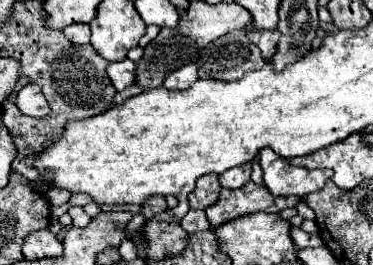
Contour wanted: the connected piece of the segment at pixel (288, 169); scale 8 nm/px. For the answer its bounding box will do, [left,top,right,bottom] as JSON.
[259,148,331,196]

